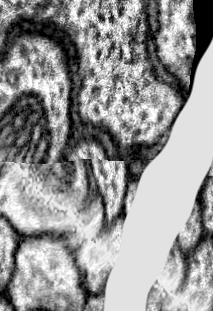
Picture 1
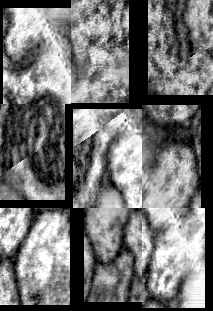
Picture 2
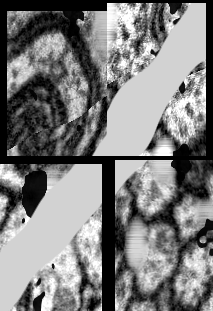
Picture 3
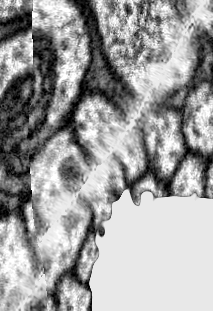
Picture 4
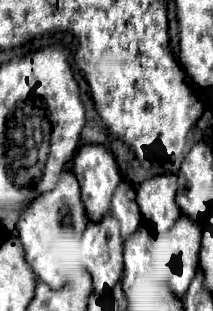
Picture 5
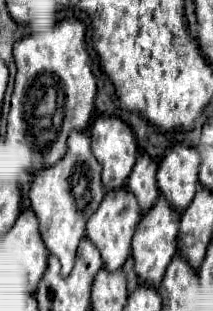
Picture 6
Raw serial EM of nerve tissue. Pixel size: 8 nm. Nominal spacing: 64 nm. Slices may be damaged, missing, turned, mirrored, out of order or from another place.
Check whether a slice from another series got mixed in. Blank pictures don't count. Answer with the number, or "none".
none

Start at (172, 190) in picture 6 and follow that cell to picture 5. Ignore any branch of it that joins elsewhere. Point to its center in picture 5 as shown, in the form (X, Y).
(158, 208)

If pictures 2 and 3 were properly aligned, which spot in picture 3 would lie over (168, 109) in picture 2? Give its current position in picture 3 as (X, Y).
(185, 129)

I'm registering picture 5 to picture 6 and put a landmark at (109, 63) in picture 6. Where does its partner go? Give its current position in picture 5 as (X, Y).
(94, 89)

